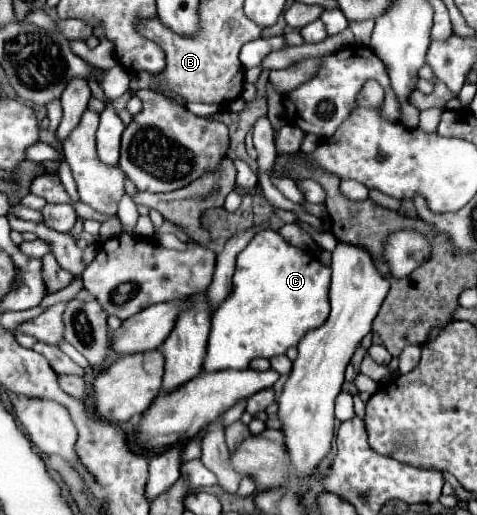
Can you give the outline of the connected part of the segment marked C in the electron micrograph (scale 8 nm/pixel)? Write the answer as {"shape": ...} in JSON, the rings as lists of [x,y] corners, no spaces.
{"shape":[[[277,231],[256,234],[237,256],[233,292],[211,318],[203,374],[245,370],[253,358],[273,358],[285,354],[289,346],[297,346],[309,330],[327,320],[329,284],[331,268],[325,268],[311,252],[287,244]]]}

